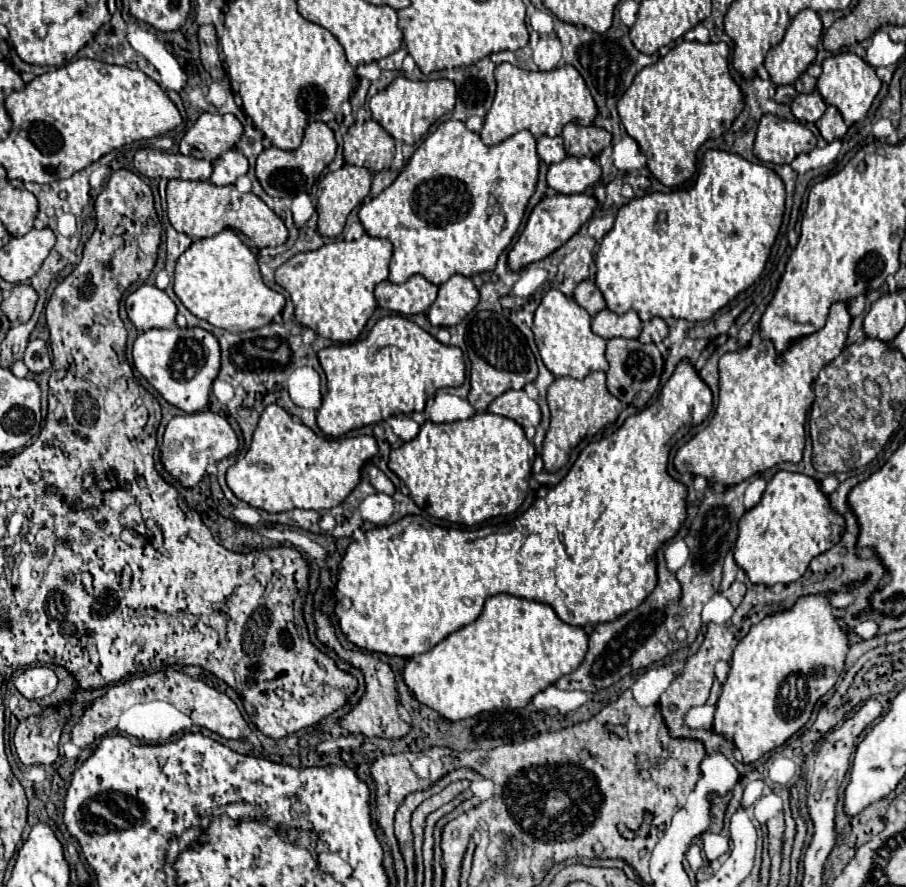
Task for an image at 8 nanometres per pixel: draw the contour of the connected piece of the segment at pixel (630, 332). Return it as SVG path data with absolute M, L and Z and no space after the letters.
M601 310L593 322L591 322L591 330L599 336L603 336L605 340L609 338L637 338L641 334L641 320L637 316L637 312L629 310L625 314L613 314L609 310Z

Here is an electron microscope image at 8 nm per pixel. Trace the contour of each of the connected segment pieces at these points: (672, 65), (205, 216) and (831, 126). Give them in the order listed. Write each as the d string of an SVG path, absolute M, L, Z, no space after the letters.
M681 42L667 52L659 62L643 68L623 98L617 110L627 134L637 140L647 156L647 168L663 186L679 186L695 174L697 150L707 138L719 138L743 110L743 94L729 74L729 48L725 42Z
M169 180L167 184L167 216L177 232L187 234L191 240L217 236L221 230L231 228L247 236L253 246L281 246L287 240L287 228L283 220L253 192L241 194L235 186L215 186L211 182Z
M827 106L825 114L815 122L815 126L819 128L821 136L831 142L831 140L837 140L837 138L843 138L845 132L847 132L847 126L839 114L839 110L835 106Z

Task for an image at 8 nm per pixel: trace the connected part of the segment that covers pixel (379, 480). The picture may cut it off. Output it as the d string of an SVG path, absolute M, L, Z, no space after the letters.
M367 464L367 466L365 466L365 474L367 474L367 480L371 482L371 486L373 486L377 492L383 492L383 494L393 496L393 492L395 492L393 482L391 482L375 464Z

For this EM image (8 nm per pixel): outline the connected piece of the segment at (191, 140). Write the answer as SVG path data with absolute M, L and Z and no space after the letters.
M201 114L199 120L187 130L179 148L181 154L215 160L223 152L231 150L243 134L241 122L233 114Z

